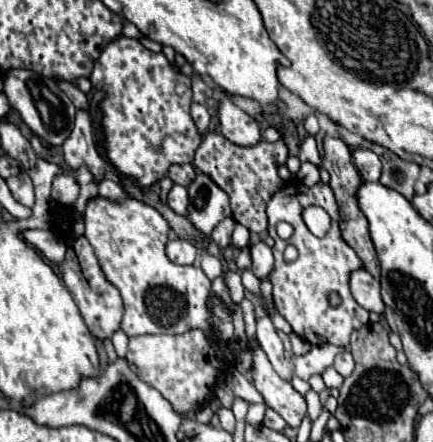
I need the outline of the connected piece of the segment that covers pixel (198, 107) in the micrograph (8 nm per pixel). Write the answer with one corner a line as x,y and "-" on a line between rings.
191,103
191,117
195,121
197,131
203,135
207,131
207,127
209,127
209,111
207,111
207,107
201,105
201,103

